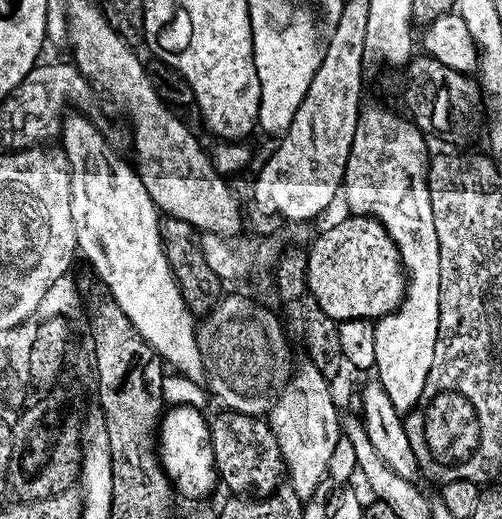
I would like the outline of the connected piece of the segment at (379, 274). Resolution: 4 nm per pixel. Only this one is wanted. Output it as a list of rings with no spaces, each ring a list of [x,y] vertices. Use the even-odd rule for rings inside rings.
[[[355,214],[345,215],[345,220],[337,222],[333,228],[328,228],[312,245],[307,245],[308,251],[308,270],[307,270],[307,295],[314,298],[314,302],[318,302],[318,306],[322,306],[322,310],[326,310],[326,314],[331,320],[337,322],[342,320],[372,320],[382,316],[389,316],[391,312],[396,311],[400,307],[400,303],[404,300],[406,291],[406,273],[404,271],[404,264],[400,261],[400,251],[396,243],[390,238],[390,234],[384,225],[373,216],[357,216]]]

